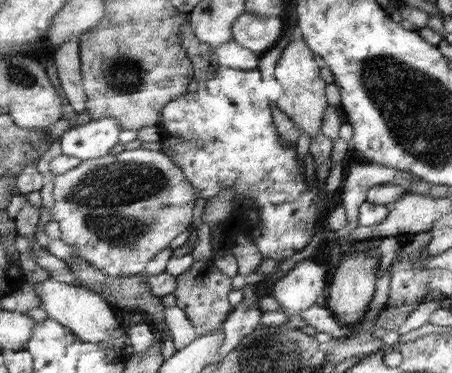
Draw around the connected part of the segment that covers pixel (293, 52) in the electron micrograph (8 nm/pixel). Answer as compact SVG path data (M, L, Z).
M299 39L292 41L283 51L275 66L274 75L281 83L283 95L275 101L279 109L293 121L301 133L309 135L313 140L321 131L323 113L327 109L327 97L325 97L325 81L319 77L319 67L313 61L313 51L306 41Z

